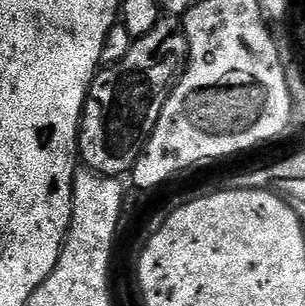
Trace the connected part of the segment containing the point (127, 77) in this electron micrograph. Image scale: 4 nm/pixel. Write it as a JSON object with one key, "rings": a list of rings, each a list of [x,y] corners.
{"rings":[[[163,18],[152,31],[135,39],[128,54],[120,62],[103,67],[90,83],[90,93],[86,95],[86,105],[82,111],[82,127],[78,134],[81,163],[102,176],[122,178],[125,177],[125,172],[126,175],[133,173],[134,163],[141,158],[142,151],[148,146],[156,130],[156,122],[160,122],[160,110],[164,110],[164,102],[168,102],[189,63],[190,47],[181,19]]]}

